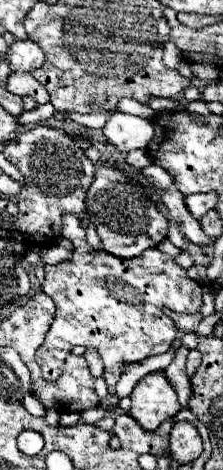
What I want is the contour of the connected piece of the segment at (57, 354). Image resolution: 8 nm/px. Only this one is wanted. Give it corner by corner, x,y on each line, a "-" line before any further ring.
66,214
62,220
64,220
62,238
72,242
74,254
56,266
44,266
46,278
42,282
42,292
54,300
56,316
46,334
44,344
36,350
36,362
40,364
44,378
56,380
62,374
66,356
72,352
74,346
96,348
104,360
104,380
108,386
114,386
126,364
140,362
148,356
162,354
172,348
172,340
176,336
176,324
172,322
172,318
168,318
162,312
162,308
196,314
202,306
202,286
200,282
190,280
186,270
178,266
172,256
162,254
158,248
148,248
142,256
132,260
120,260
116,256
110,256
104,250
90,248
86,244
86,236
82,234
82,228
74,214

